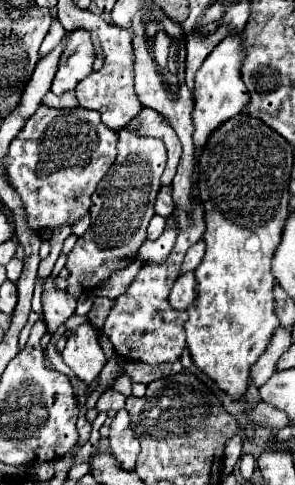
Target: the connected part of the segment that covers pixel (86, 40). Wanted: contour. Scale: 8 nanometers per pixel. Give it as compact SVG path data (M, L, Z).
M72 31L66 43L66 49L60 57L60 65L50 91L54 95L60 95L64 91L76 89L76 85L94 71L92 69L94 59L96 59L96 53L90 41L90 33Z

